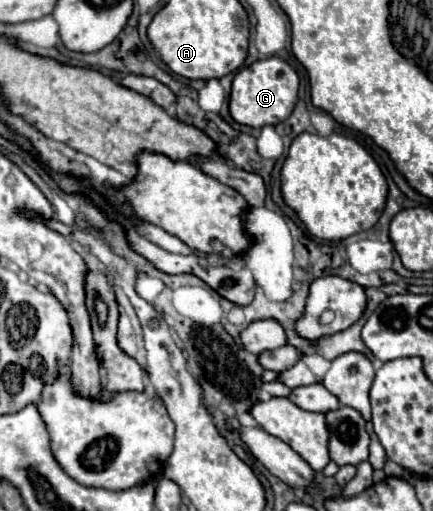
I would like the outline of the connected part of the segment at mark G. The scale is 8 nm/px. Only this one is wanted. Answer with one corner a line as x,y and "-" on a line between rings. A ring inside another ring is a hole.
271,56
265,60
257,60
247,68
241,68
235,74
233,88
231,88
231,100
229,100
229,112
235,122
263,128
267,124
279,124
283,122
295,108
299,94
299,76
297,72
281,58

